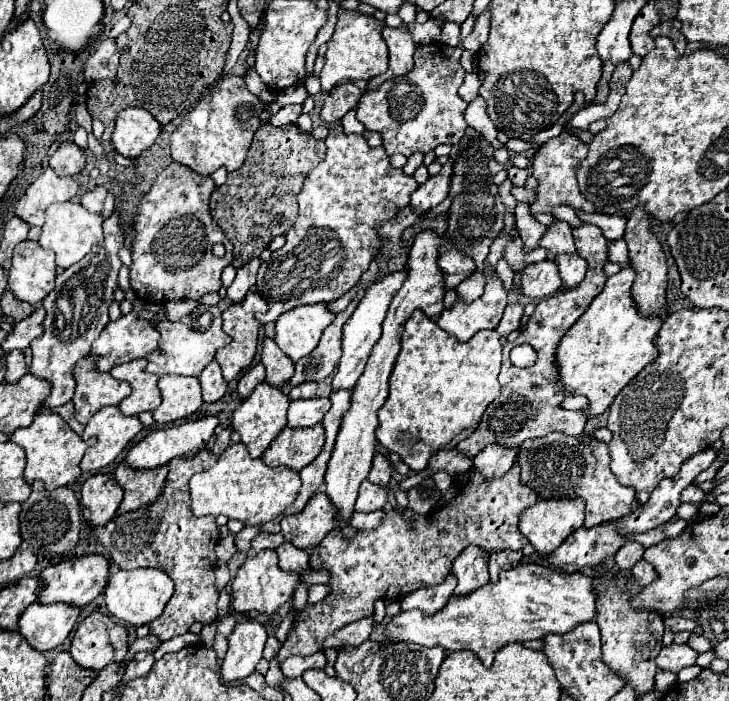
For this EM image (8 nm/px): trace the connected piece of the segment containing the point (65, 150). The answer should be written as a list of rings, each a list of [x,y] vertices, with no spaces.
[[[64,142],[54,156],[50,158],[50,166],[58,176],[74,176],[86,164],[86,152],[82,152],[74,142]]]

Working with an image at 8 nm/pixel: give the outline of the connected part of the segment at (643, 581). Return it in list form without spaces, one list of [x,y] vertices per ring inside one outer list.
[[[640,560],[630,572],[632,572],[634,580],[636,580],[640,586],[648,586],[648,584],[652,584],[652,582],[658,578],[658,572],[656,572],[654,566],[650,566],[646,560]]]

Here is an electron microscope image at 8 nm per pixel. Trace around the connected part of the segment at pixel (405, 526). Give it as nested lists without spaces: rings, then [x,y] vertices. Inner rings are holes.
[[[514,464],[504,476],[486,480],[478,470],[458,474],[448,492],[442,494],[438,504],[428,516],[414,514],[410,508],[392,508],[384,514],[382,524],[370,532],[358,530],[354,538],[344,538],[342,530],[332,530],[310,554],[312,570],[330,572],[330,592],[318,604],[308,604],[296,618],[296,626],[288,634],[280,648],[278,660],[292,656],[310,656],[320,650],[320,642],[338,630],[360,618],[374,614],[374,602],[378,598],[398,600],[420,588],[432,588],[440,584],[454,562],[454,558],[468,544],[486,548],[510,548],[522,550],[528,540],[518,530],[518,516],[532,506],[538,496],[530,486],[520,482],[520,466]]]

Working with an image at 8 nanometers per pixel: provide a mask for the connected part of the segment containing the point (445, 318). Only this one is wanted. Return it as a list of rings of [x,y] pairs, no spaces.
[[[488,264],[484,274],[486,288],[478,300],[474,300],[472,304],[464,304],[462,300],[458,300],[452,310],[444,310],[438,318],[438,326],[448,334],[454,334],[460,342],[468,342],[478,330],[496,328],[502,318],[504,306],[508,304],[508,292],[504,290],[500,278],[488,268]]]

